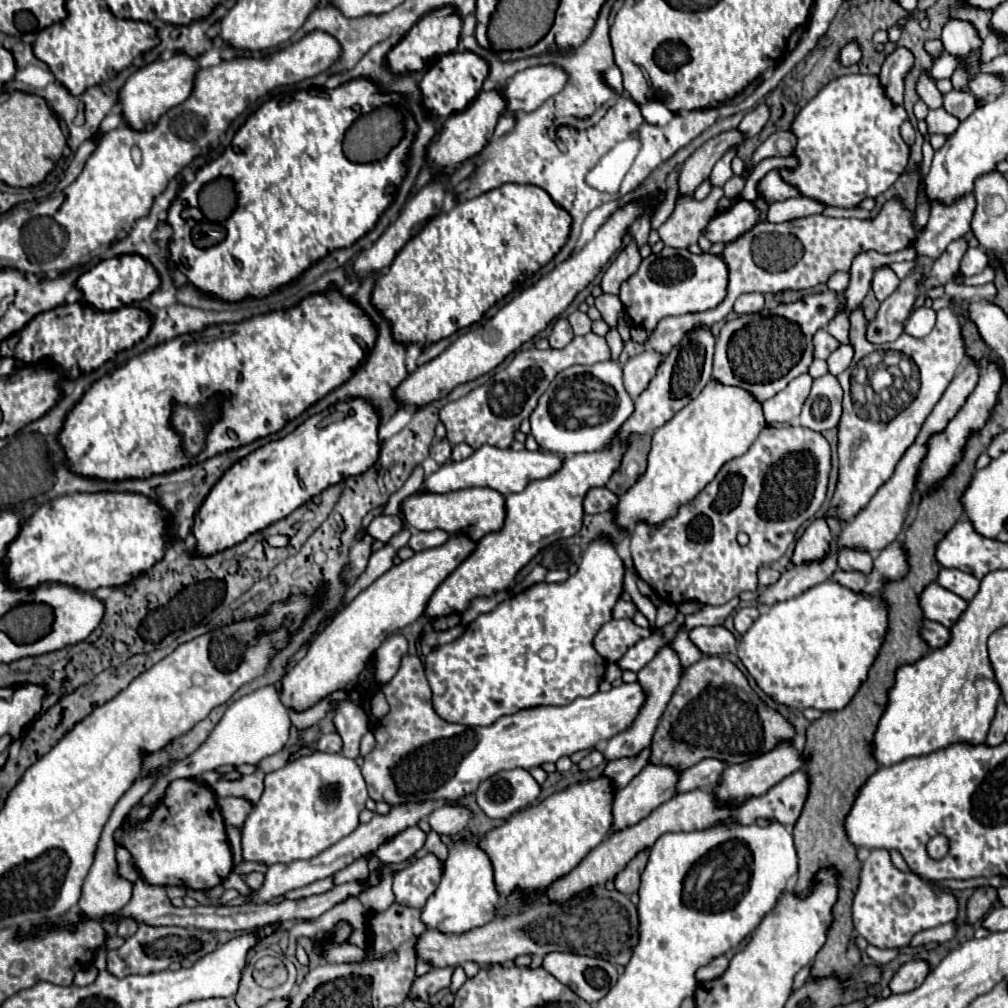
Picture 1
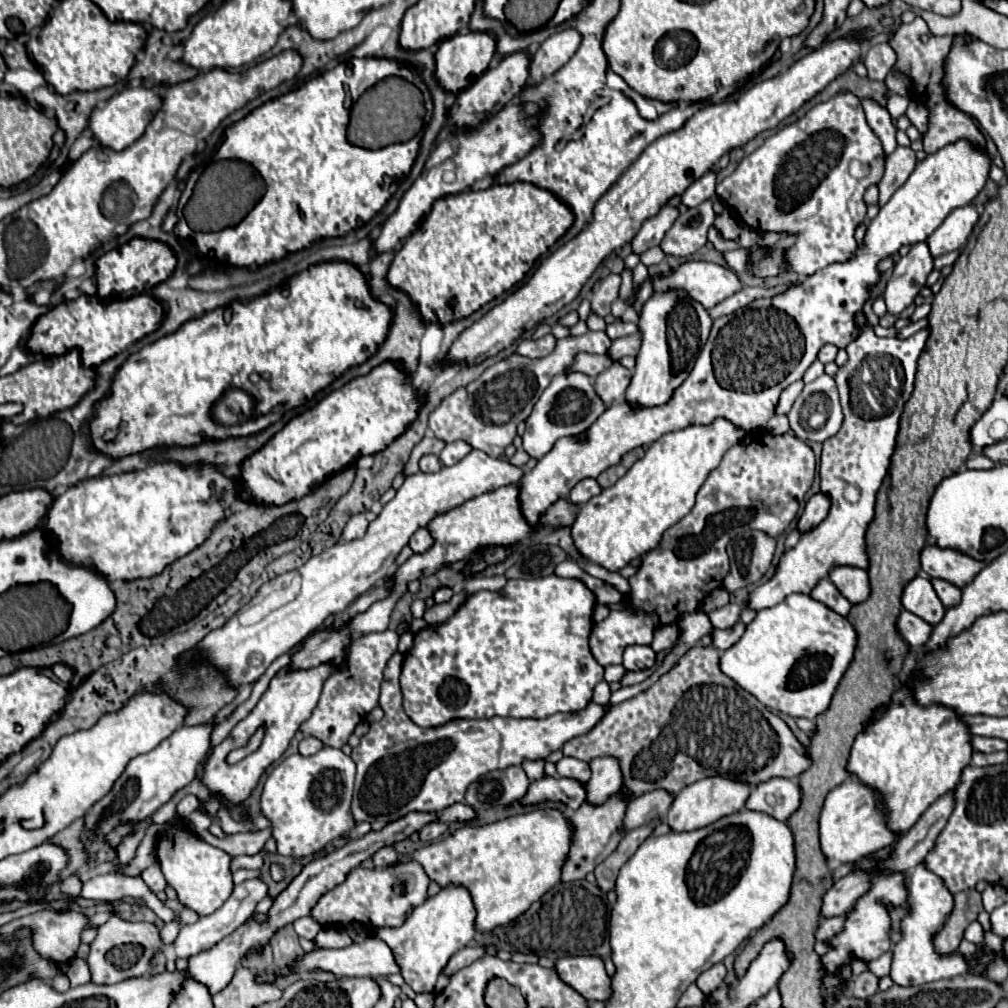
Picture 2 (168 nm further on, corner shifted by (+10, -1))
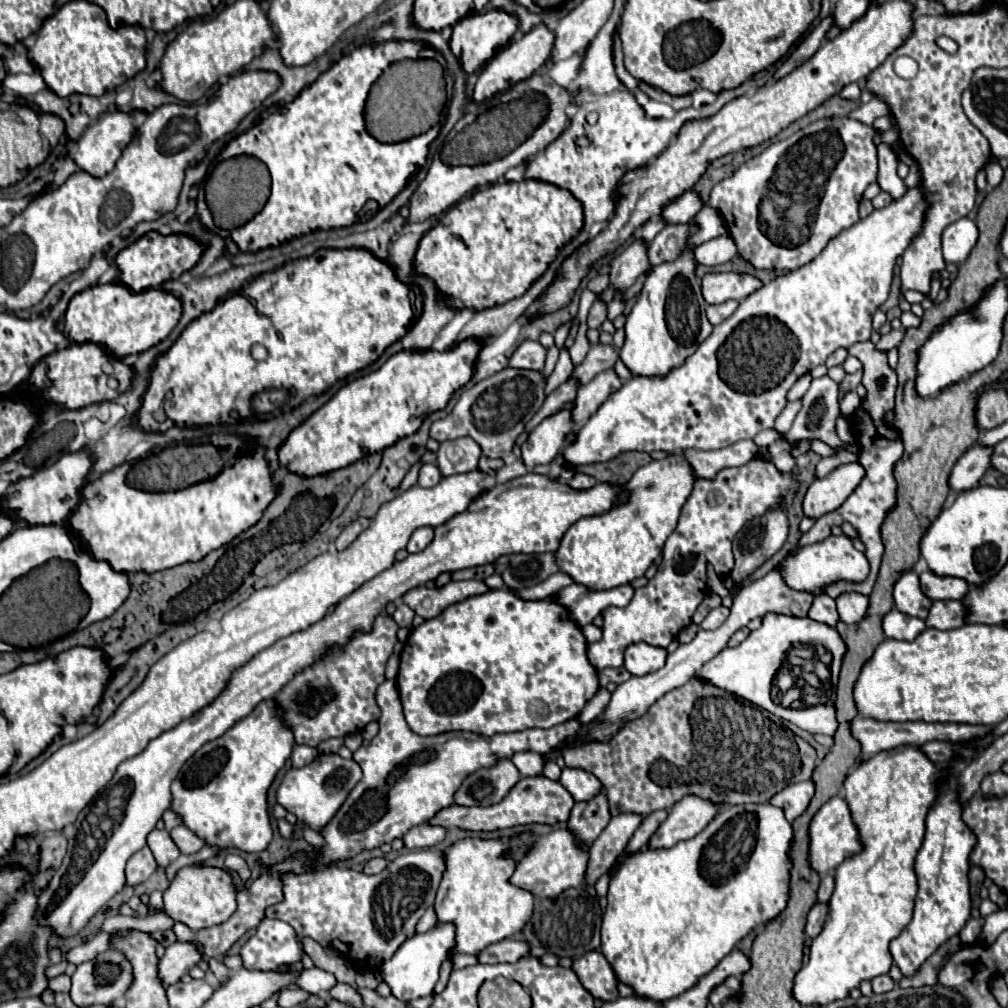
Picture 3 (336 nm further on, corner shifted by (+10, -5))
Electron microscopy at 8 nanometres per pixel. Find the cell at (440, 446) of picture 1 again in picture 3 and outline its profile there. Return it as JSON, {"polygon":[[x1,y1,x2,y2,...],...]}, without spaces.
{"polygon":[[424,464,422,470,420,470,420,476,418,476,418,486,430,488,430,486,438,484,438,480,442,480,438,466,436,464]]}

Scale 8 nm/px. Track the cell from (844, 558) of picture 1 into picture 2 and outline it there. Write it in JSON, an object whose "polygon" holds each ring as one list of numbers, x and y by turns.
{"polygon":[[834,568,834,572,830,572,830,580,834,582,834,586,852,602,858,604,862,600,866,600,866,596,870,594,868,588,868,574,862,572,862,568]]}

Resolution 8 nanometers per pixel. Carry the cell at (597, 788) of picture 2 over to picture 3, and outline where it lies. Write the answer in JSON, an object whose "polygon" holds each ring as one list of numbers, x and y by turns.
{"polygon":[[600,792,590,802,576,802,566,822,566,828,574,834,576,848,590,848,590,844,598,838,598,834,610,822,606,792]]}

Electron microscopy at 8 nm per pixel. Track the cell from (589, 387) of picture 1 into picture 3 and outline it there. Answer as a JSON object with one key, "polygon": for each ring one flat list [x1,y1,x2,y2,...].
{"polygon":[[572,402,530,432,530,438,522,444,522,462,526,464,528,472,532,472,532,468,538,464,550,464,564,448,566,436,574,430,570,410]]}

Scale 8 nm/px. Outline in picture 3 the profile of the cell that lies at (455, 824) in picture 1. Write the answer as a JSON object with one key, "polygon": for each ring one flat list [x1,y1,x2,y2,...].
{"polygon":[[420,824,420,826,410,828,410,832,406,832,406,836,402,840,404,840,404,846,408,850,432,848,432,846,436,846,436,844,440,844,444,840,444,834,446,834,446,830,442,826]]}

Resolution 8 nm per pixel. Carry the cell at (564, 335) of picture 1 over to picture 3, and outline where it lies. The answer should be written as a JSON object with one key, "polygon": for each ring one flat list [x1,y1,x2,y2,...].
{"polygon":[[524,340,512,354,510,358,510,368,520,368,520,370,536,370,540,372,544,368,546,360,546,348,540,342]]}

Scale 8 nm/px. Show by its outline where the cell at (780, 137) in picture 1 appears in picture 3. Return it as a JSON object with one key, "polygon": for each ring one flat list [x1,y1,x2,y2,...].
{"polygon":[[678,224,678,226,666,226,662,228,654,242,648,242,648,260,650,264,662,264,668,260,676,260,684,246,686,246,686,238,688,234,694,232,694,228,690,224]]}

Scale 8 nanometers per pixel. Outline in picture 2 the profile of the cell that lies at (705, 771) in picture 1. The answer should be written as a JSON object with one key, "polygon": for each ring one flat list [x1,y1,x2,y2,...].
{"polygon":[[662,788,654,792,646,792,638,796,638,800,630,802,624,826,632,830,642,824,648,824,654,818,666,818,672,802,674,802,674,796,670,792,662,792]]}

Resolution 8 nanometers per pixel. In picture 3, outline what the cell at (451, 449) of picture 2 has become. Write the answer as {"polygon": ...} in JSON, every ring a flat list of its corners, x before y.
{"polygon":[[468,436,458,438,458,440,446,440,438,448,438,468,442,476,454,476,454,474,466,474,476,470,478,458,482,450,480,446,470,440]]}

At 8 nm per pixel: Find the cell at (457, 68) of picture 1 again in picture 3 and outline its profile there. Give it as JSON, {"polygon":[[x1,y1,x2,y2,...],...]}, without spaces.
{"polygon":[[490,8,486,12,458,20,458,24,454,24,450,46,452,46,452,52,460,58,466,74,474,74,478,68,484,66,484,62,492,60,500,52,500,48,508,44,510,38,514,38,518,28,520,28,520,22,514,14]]}

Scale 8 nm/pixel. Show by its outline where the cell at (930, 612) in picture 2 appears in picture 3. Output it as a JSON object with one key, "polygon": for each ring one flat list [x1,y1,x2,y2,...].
{"polygon":[[914,570,902,572,902,576,896,580,894,602,900,612,922,618,922,620,928,616,928,610,932,606,932,600,920,590,918,574]]}

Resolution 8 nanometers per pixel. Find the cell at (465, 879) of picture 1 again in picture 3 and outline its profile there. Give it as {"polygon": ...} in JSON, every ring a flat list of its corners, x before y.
{"polygon":[[438,924,426,934,416,934,410,940,406,940,390,960,382,964,380,968,382,980,390,986,392,994,402,1002,430,996,434,992,434,984,438,982,440,964,448,958,452,946,454,946,454,926,452,924]]}

